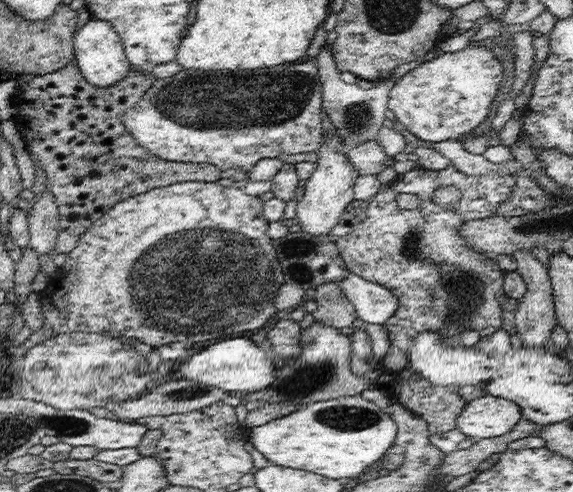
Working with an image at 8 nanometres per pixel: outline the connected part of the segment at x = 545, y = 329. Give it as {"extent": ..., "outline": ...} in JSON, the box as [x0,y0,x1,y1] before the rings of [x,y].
{"extent":[513,250,557,348],"outline":[[[520,250],[513,255],[516,259],[517,272],[526,282],[526,293],[520,298],[520,304],[514,313],[514,319],[518,334],[522,338],[523,348],[542,348],[545,347],[555,325],[557,317],[555,314],[555,305],[553,300],[553,289],[546,267],[540,263],[540,260],[528,250]]]}

